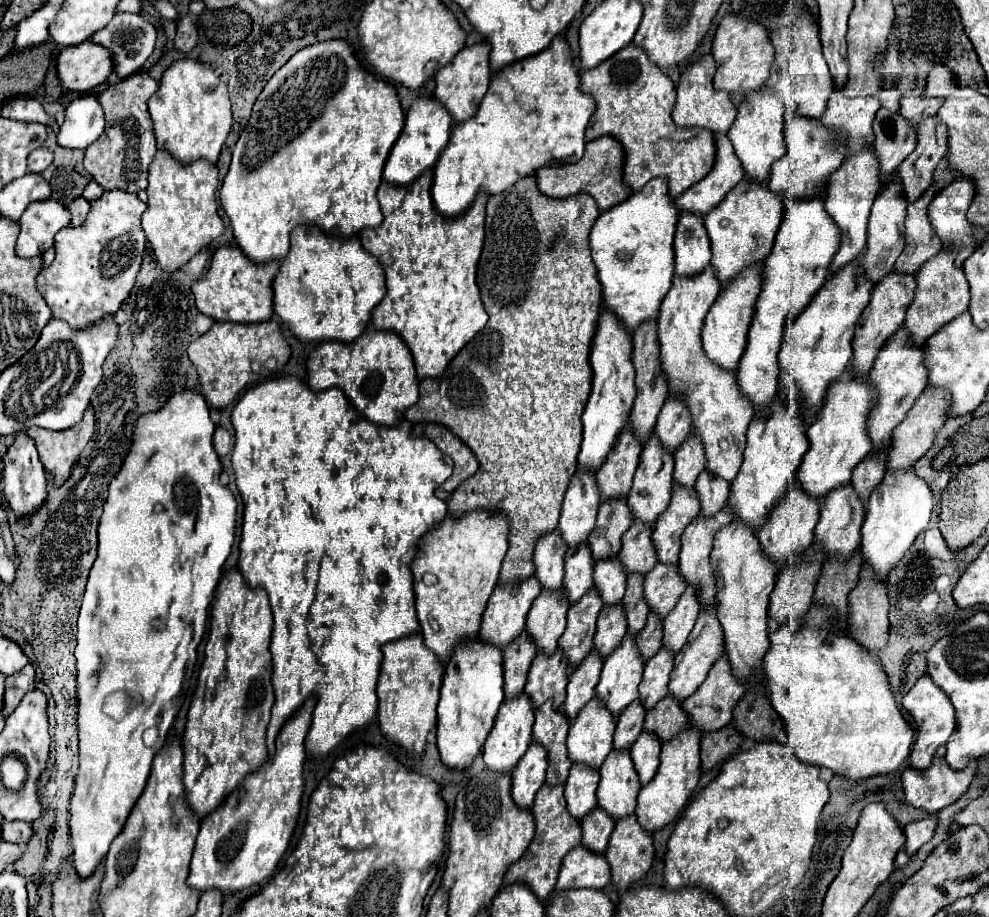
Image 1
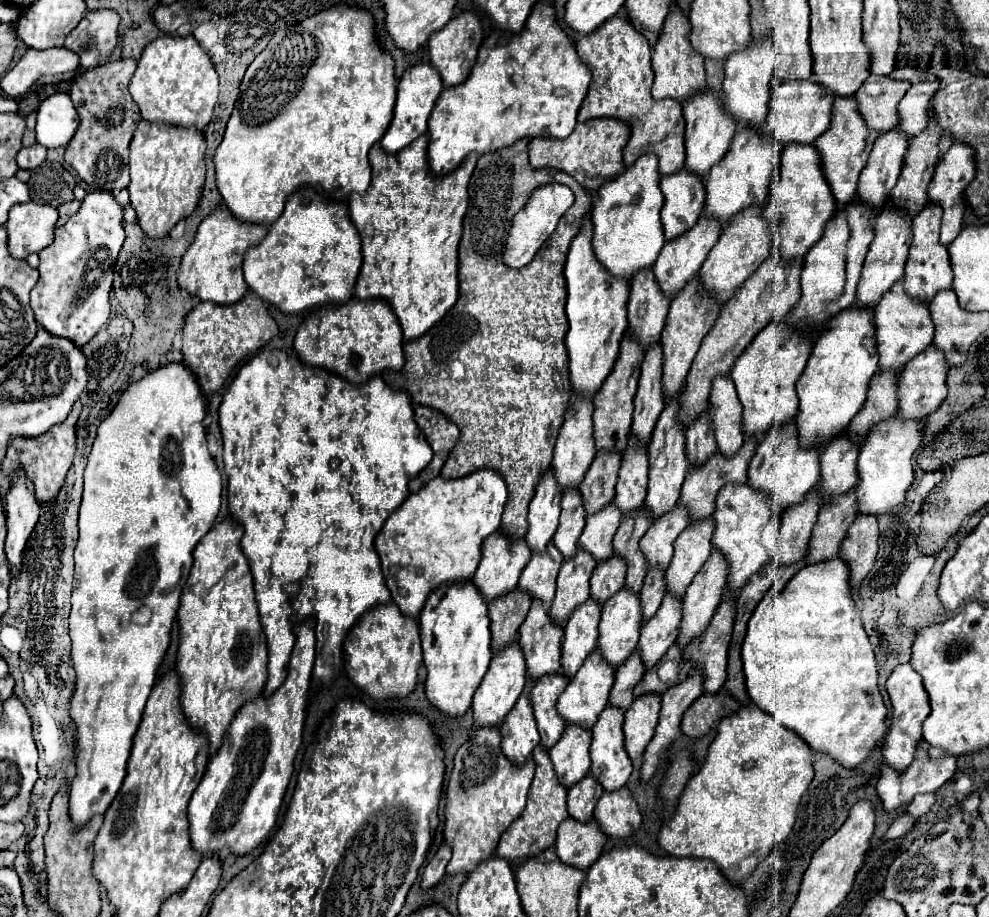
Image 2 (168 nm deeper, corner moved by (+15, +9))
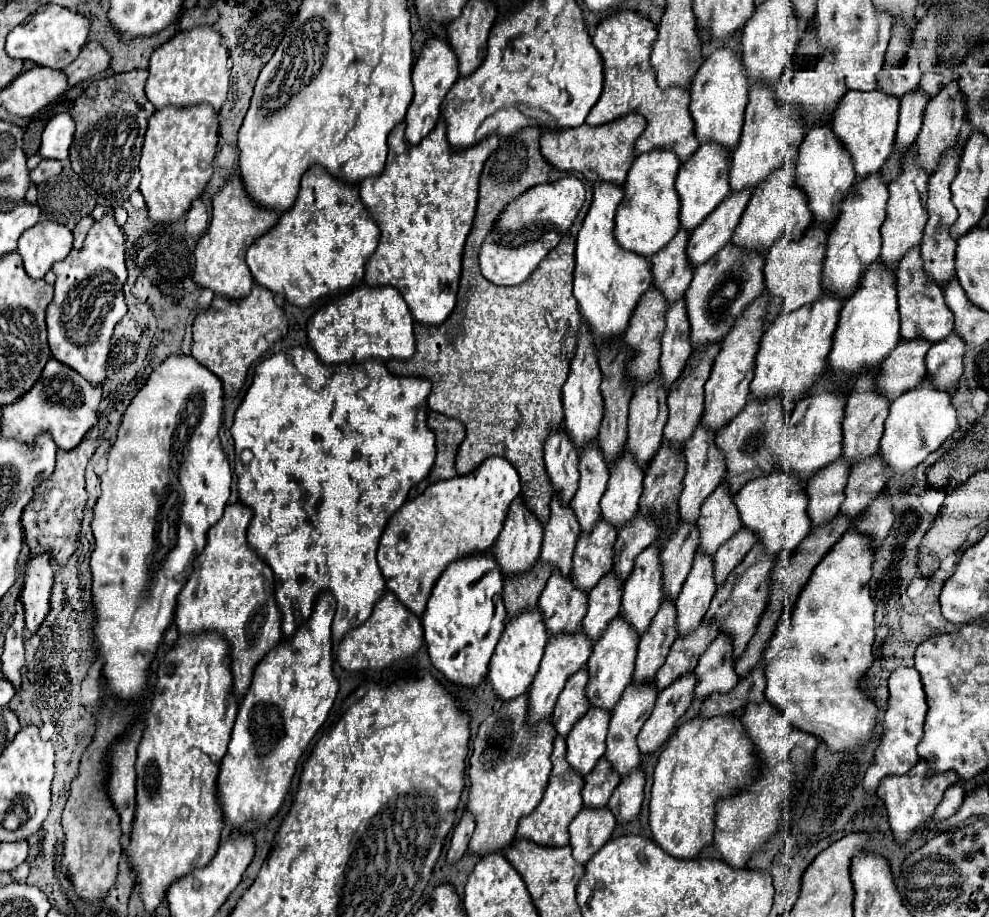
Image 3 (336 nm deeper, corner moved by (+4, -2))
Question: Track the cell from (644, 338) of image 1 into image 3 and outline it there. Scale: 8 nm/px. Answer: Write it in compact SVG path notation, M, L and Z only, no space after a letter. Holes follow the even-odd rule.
M681 228L667 248L651 256L653 282L665 294L667 302L679 300L693 276L693 268L687 264L687 236L689 232Z

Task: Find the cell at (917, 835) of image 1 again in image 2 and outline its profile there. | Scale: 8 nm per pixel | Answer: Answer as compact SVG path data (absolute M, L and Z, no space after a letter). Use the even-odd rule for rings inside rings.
M934 793L916 795L914 801L908 805L908 811L906 811L906 813L908 813L912 819L920 819L922 815L926 815L926 813L930 811L932 803L934 803Z

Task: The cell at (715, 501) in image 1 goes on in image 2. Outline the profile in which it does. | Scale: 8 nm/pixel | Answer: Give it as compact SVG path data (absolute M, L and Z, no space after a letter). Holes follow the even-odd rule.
M706 413L700 415L690 429L686 429L686 457L692 467L704 465L716 453L716 441L712 437L712 429L708 425Z

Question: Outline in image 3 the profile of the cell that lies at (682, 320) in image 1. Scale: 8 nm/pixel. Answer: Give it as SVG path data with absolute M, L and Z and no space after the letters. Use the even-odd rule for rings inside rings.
M751 190L743 192L731 192L695 232L691 232L689 246L687 246L687 256L693 266L701 266L709 258L713 258L733 236L735 226L741 220L741 214L751 198Z

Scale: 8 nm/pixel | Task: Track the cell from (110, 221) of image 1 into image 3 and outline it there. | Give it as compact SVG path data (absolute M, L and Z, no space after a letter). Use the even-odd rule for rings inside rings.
M109 212L95 222L83 250L71 250L65 260L53 266L53 272L57 274L55 298L47 308L51 356L73 368L93 386L99 386L107 378L113 328L127 314L123 298L123 284L127 280L125 238L113 220L113 214Z

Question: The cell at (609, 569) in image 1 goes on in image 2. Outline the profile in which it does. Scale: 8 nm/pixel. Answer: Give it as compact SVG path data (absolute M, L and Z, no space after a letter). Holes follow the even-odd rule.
M610 505L608 509L588 517L586 527L580 535L580 547L588 551L596 563L602 563L614 557L612 537L620 527L620 519L622 519L620 509L616 505Z

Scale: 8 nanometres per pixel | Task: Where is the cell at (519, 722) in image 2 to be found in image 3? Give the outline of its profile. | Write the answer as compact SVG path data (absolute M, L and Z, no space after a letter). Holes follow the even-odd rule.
M579 628L577 632L555 634L555 636L549 638L543 660L541 660L541 666L539 666L539 672L535 674L535 680L533 680L531 690L529 690L529 722L531 724L551 716L553 706L557 702L557 696L565 686L565 680L587 664L591 652L593 652L593 642L587 638L583 628Z

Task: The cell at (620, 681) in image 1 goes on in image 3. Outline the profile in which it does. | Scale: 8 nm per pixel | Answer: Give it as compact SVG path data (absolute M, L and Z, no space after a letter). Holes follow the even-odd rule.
M647 546L637 558L629 578L623 584L621 610L625 620L643 634L663 600L663 564L659 548Z

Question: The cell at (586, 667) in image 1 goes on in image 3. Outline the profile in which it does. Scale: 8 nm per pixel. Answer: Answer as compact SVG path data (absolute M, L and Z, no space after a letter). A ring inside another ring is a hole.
M615 570L607 572L607 576L603 576L603 580L589 592L589 610L581 626L593 642L599 640L607 624L619 614L621 596L623 596L623 584L617 578Z

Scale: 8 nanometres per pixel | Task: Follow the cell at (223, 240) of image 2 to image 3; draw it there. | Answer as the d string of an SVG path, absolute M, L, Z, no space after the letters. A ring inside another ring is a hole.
M239 174L227 180L213 194L211 222L195 248L195 272L193 272L195 284L211 288L215 294L229 298L247 296L253 288L253 276L249 266L245 264L245 252L259 236L263 236L269 228L273 228L277 220L279 220L277 212L263 212L263 208L255 208L255 204L247 200L247 192L243 192L243 180L239 180Z

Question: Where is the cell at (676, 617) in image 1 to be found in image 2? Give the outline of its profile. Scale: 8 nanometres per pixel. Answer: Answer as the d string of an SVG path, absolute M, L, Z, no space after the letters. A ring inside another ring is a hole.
M712 517L708 521L700 521L692 527L686 527L674 545L674 559L666 569L666 593L682 599L694 575L702 569L704 561L708 561L712 553Z

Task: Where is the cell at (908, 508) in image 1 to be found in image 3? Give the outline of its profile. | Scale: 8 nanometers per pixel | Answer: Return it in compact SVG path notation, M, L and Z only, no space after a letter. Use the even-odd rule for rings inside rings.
M927 378L921 380L911 392L905 392L889 406L889 416L885 420L885 434L881 438L881 456L887 466L893 468L895 476L911 472L921 464L931 452L935 452L953 432L957 430L957 416L951 404L951 396L931 388Z

